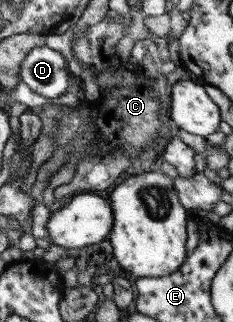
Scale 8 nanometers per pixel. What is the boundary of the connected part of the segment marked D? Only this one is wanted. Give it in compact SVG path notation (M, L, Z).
M46 46L33 47L20 62L20 82L45 99L56 99L68 90L64 57Z

